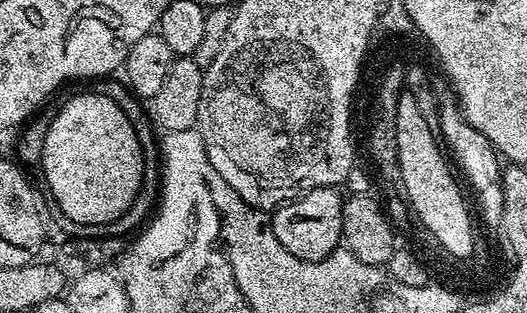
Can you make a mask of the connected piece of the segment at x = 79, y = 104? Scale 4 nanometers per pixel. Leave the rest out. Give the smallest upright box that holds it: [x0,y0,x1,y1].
[42,90,144,226]

